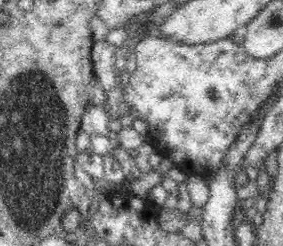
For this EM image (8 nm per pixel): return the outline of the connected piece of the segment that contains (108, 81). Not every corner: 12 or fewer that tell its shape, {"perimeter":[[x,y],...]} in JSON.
{"perimeter":[[105,39],[92,45],[94,74],[105,93],[118,85],[117,47]]}

